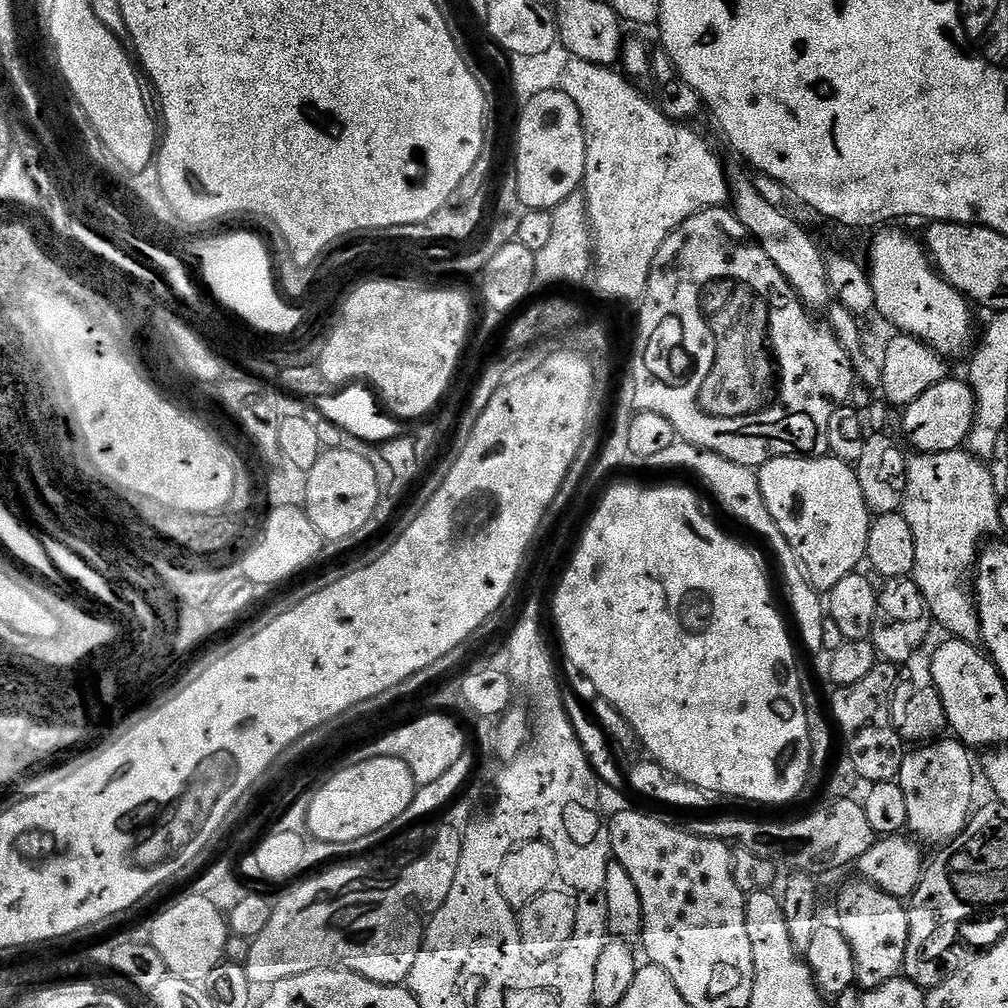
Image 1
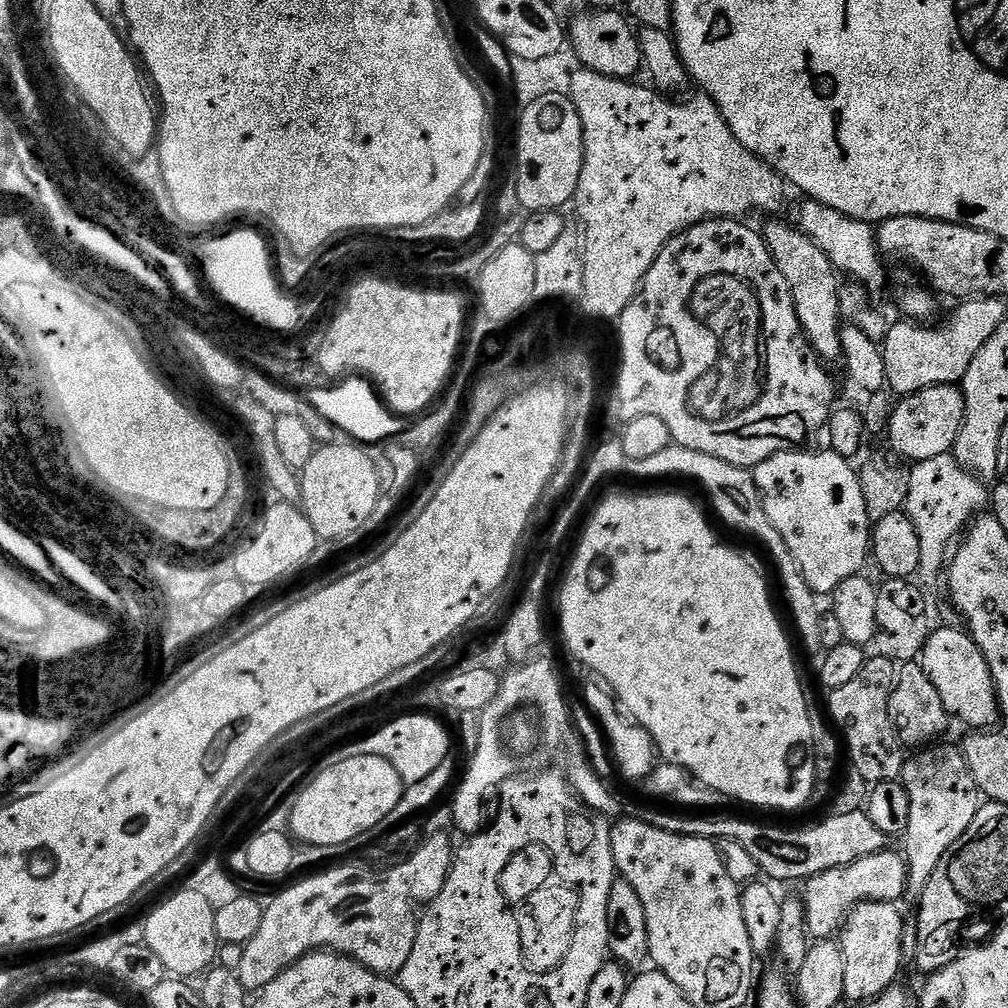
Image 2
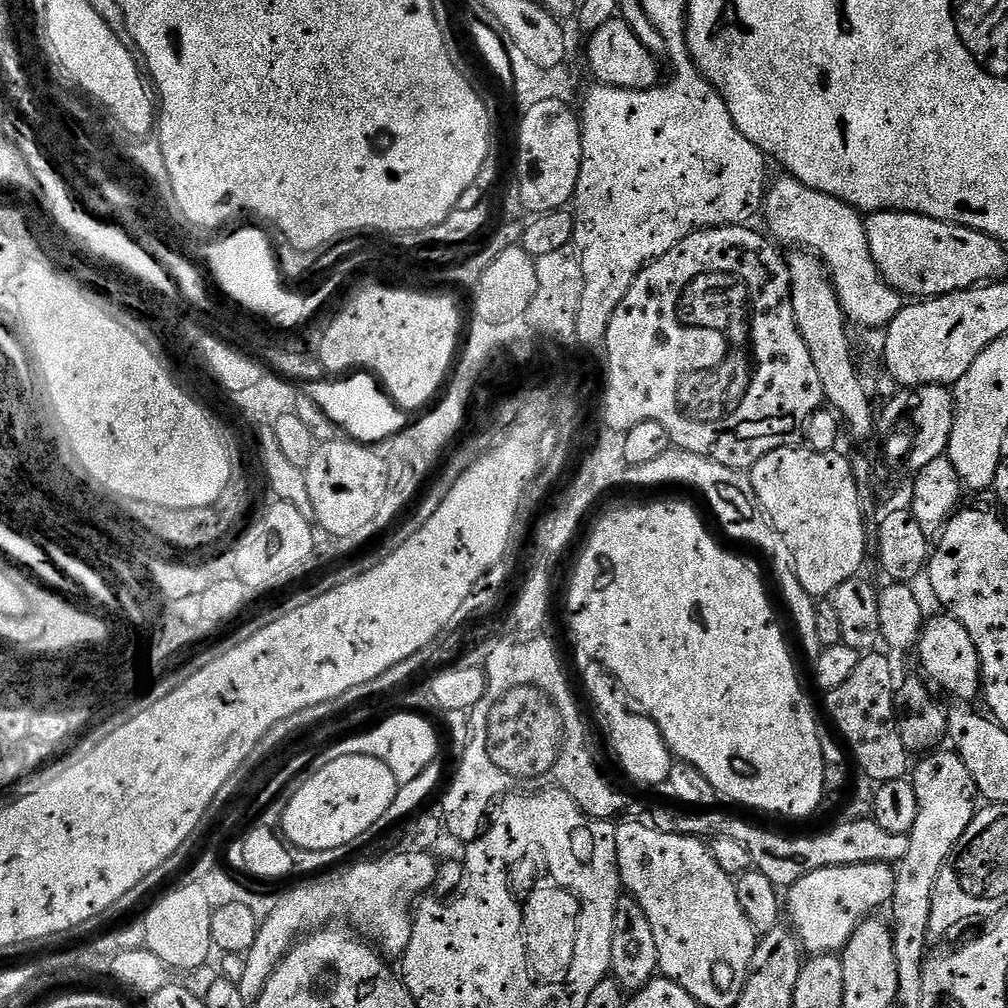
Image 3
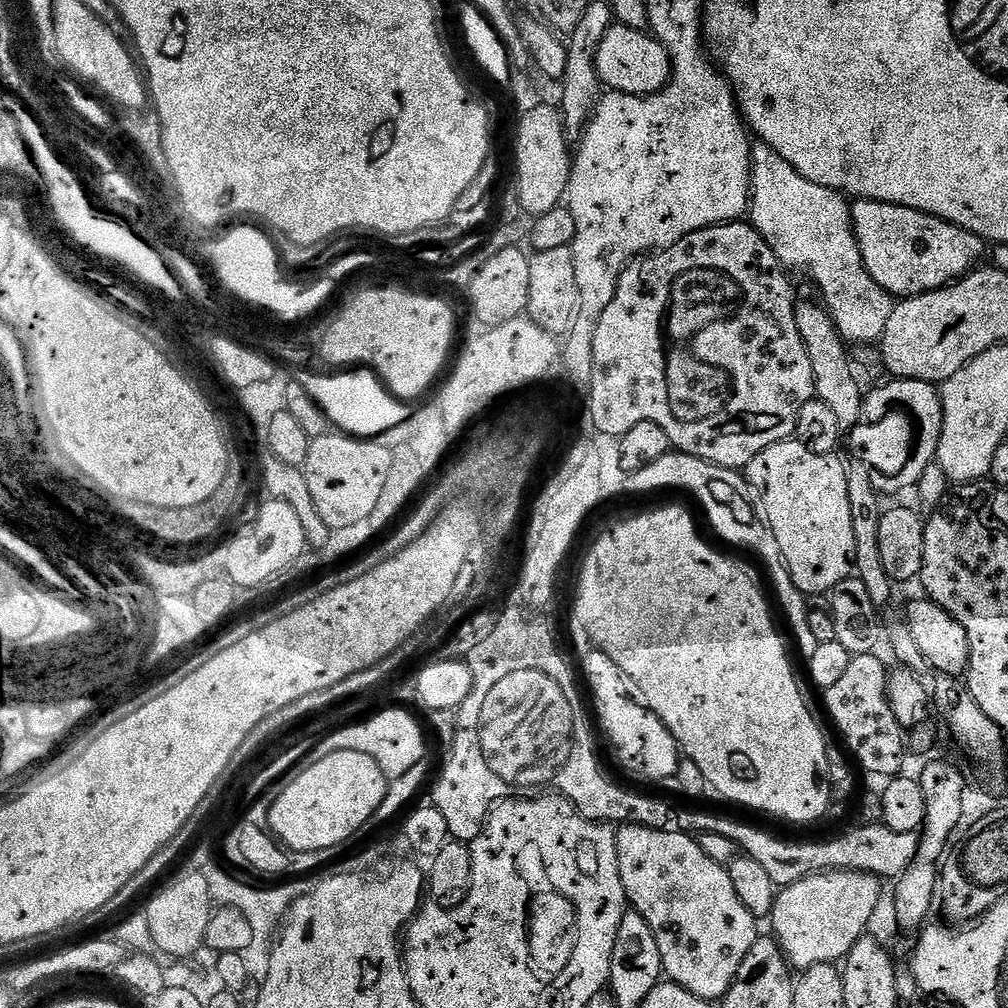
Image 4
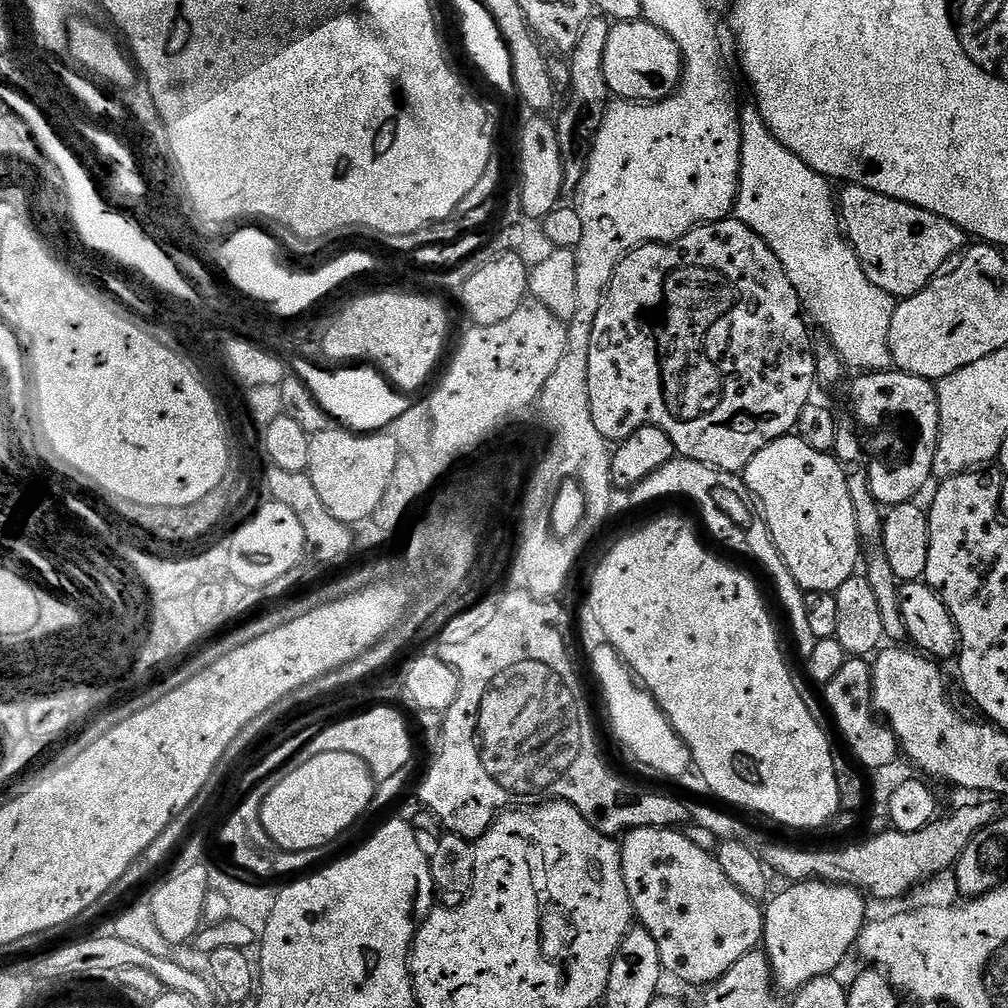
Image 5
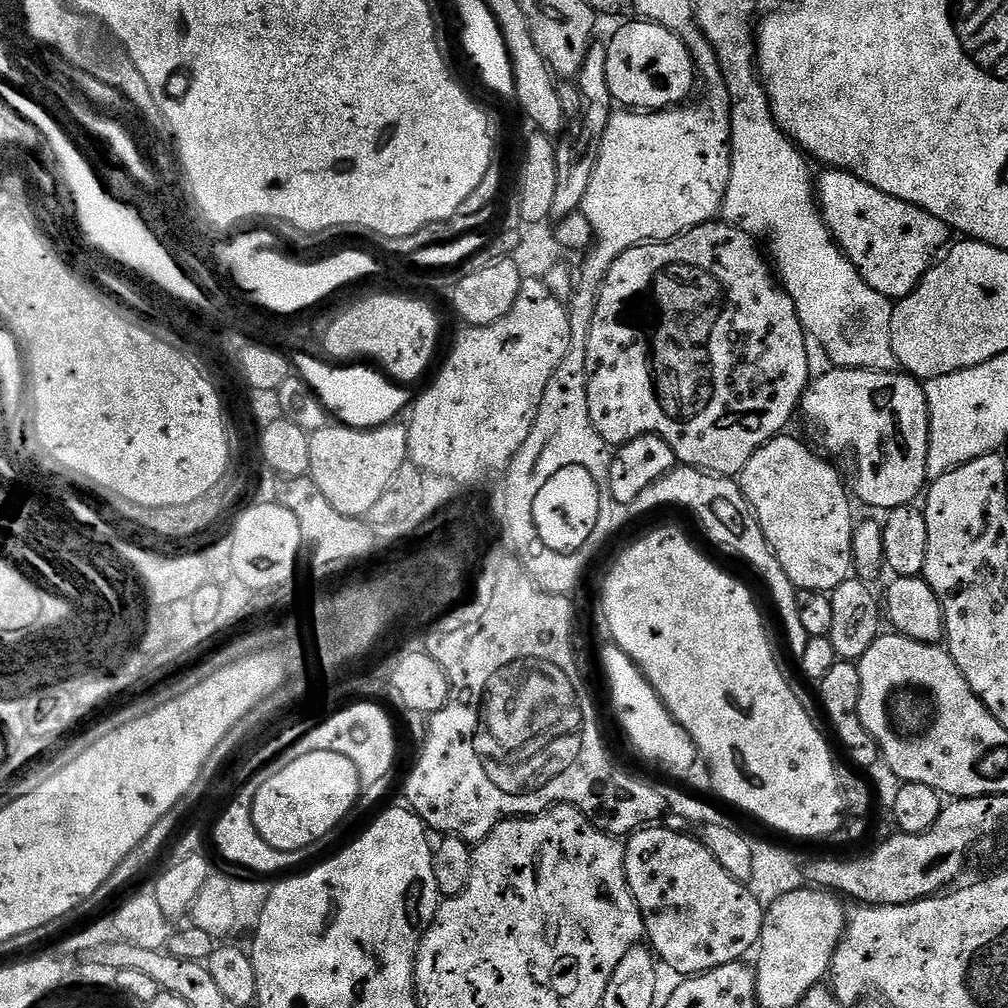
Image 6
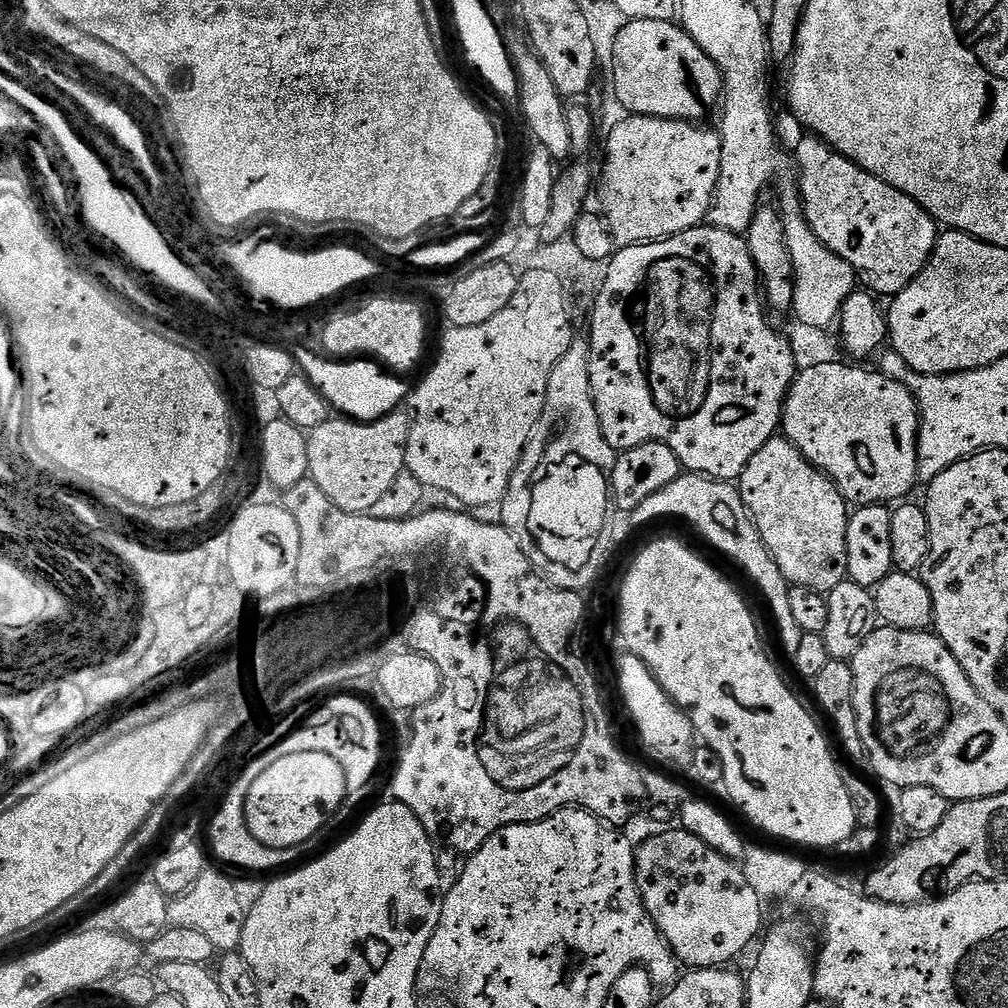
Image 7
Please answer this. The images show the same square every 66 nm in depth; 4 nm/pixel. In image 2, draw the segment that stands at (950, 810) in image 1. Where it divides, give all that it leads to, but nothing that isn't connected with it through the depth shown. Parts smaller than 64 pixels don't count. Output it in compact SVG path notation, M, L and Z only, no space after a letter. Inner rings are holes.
M940 745L911 755L904 763L900 779L910 802L910 816L902 836L902 854L908 867L907 893L914 898L920 896L946 850L969 828L982 800L961 749L955 745Z

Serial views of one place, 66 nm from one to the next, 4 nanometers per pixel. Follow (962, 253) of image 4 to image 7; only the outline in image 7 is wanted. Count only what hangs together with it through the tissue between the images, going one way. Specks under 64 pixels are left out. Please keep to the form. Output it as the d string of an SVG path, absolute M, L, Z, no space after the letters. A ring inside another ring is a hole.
M811 134L805 135L805 140L796 148L796 168L800 171L798 175L798 187L800 190L800 203L804 205L804 217L810 222L810 226L814 230L814 234L818 234L818 238L830 250L834 250L834 254L838 254L846 262L850 262L850 266L855 270L857 277L861 281L864 280L869 289L877 297L891 298L897 296L902 290L906 290L906 286L910 286L910 282L914 282L914 278L918 278L918 274L926 266L926 262L932 257L932 251L936 249L936 241L938 239L938 225L918 202L914 202L914 198L910 198L906 194L902 194L902 190L894 190L894 186L890 186L886 182L882 182L882 178L874 178L874 174L870 174L866 170L862 170L862 166L858 166L854 162L850 162L841 152L835 152L828 144L818 136Z

